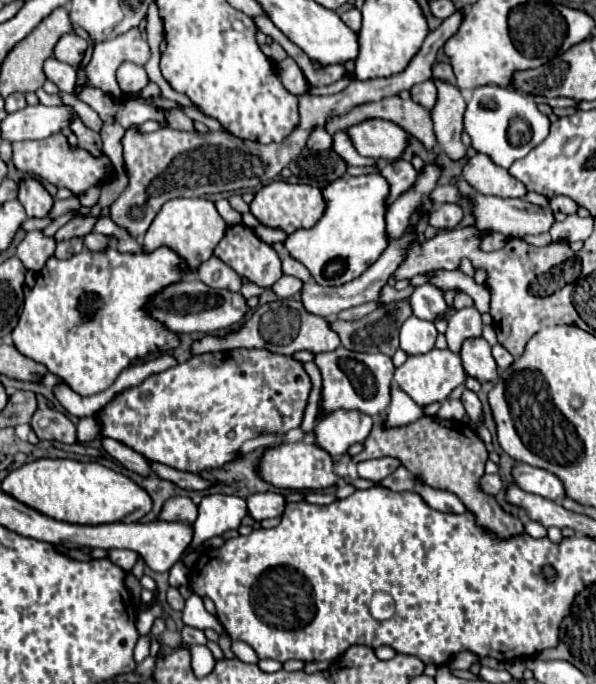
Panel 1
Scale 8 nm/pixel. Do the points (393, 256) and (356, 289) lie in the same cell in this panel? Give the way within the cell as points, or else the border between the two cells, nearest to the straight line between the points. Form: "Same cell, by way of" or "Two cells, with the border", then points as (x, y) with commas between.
Same cell, by way of (375, 274)

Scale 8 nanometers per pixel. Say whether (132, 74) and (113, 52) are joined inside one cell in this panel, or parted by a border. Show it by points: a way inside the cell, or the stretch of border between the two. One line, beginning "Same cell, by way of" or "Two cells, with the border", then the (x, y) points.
Two cells, with the border (128, 95), (121, 90), (116, 79), (119, 66), (126, 61), (144, 66)

